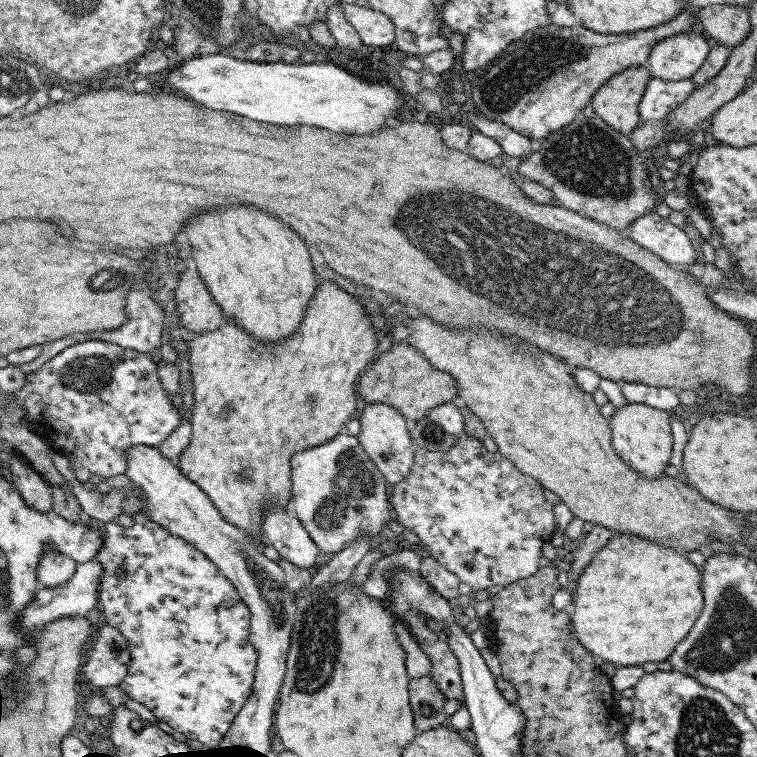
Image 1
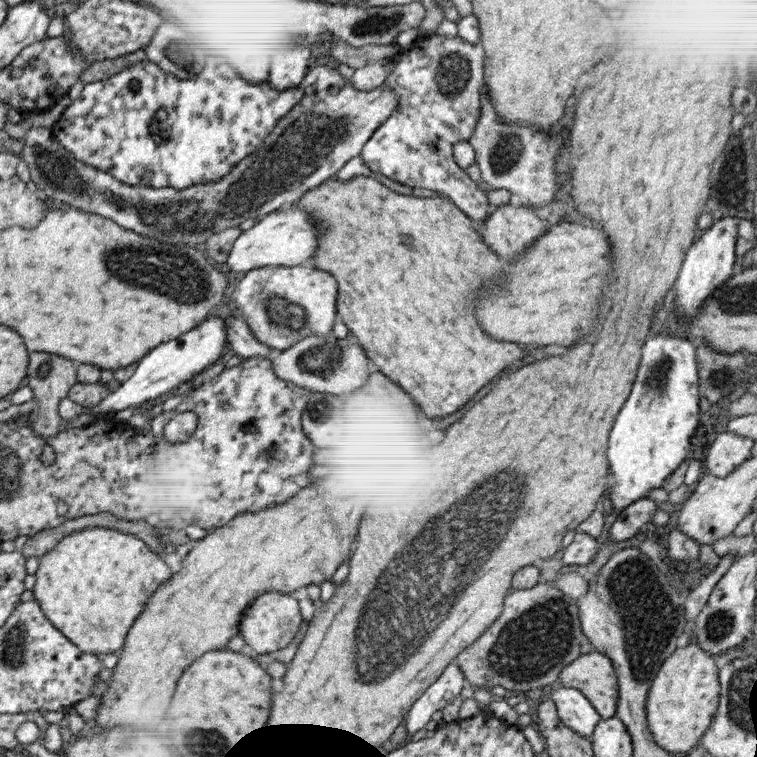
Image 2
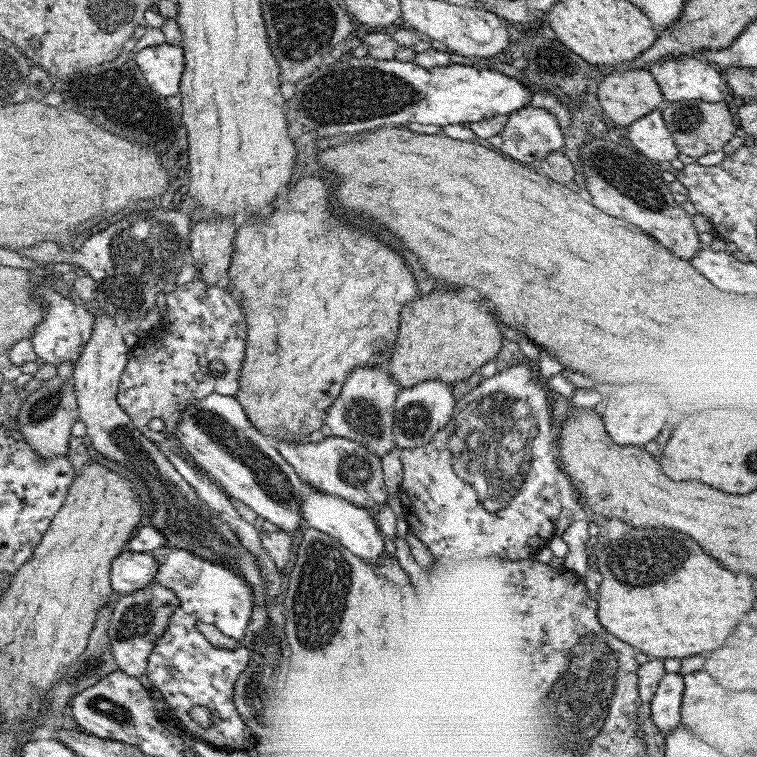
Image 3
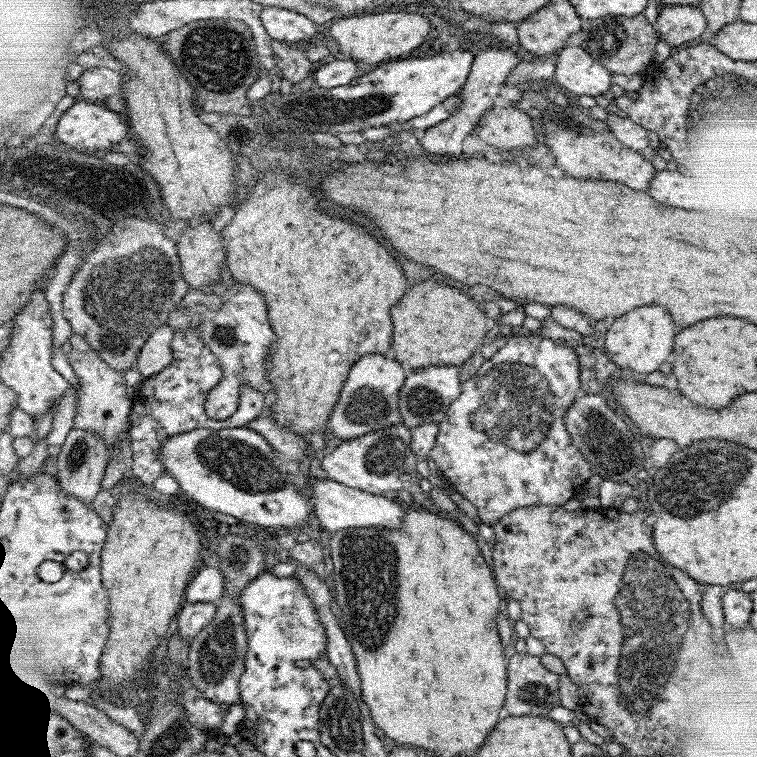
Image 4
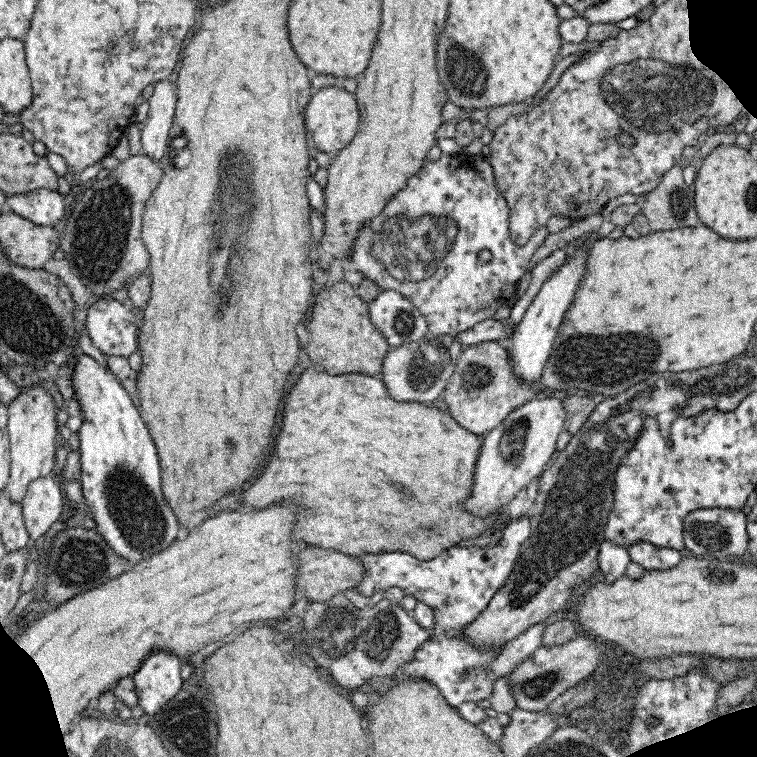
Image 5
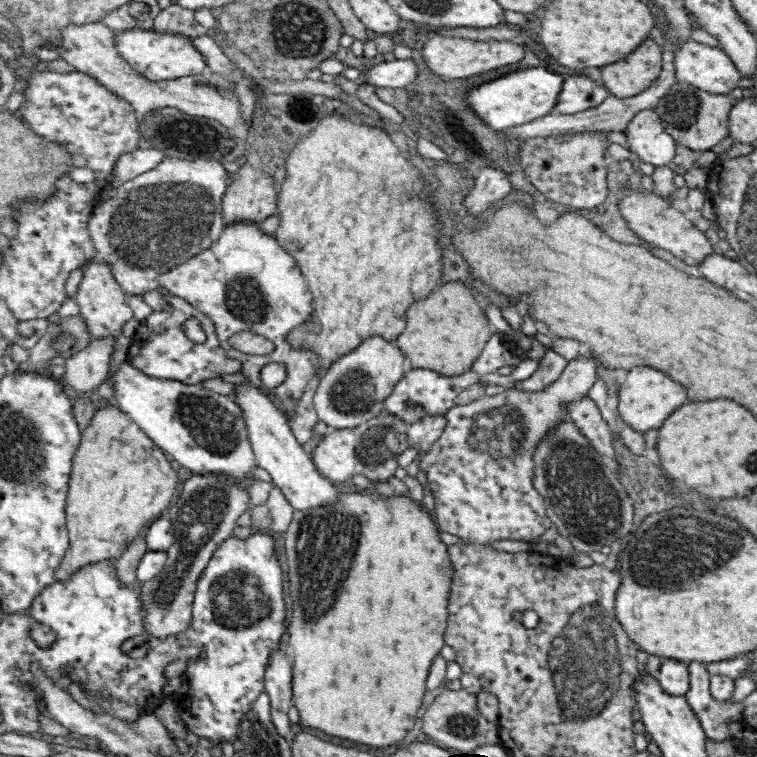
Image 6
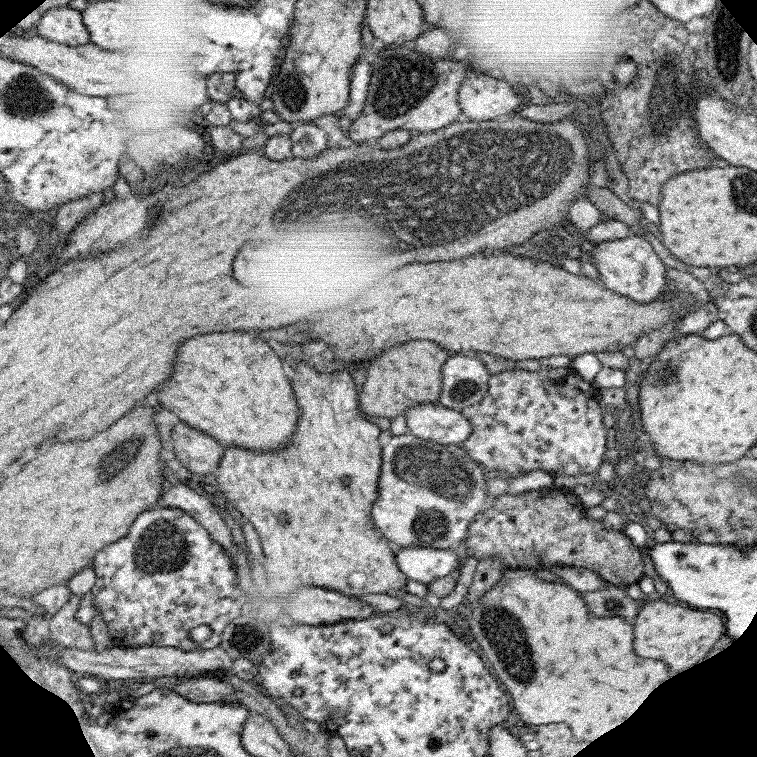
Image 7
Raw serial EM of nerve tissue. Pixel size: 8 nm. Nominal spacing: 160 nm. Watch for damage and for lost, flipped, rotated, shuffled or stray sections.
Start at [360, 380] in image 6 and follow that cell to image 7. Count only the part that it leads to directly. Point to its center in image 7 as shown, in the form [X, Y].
[444, 424]

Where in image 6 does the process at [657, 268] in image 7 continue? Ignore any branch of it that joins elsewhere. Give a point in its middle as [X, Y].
[648, 398]

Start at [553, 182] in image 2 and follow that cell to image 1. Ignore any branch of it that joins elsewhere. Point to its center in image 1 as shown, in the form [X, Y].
[144, 332]

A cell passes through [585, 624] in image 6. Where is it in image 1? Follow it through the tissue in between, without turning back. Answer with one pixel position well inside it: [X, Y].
[574, 727]

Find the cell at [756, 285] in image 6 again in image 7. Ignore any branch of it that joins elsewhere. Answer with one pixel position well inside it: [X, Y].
[481, 96]

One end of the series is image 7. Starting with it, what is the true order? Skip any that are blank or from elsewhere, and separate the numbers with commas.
7, 1, 2, 5, 3, 4, 6

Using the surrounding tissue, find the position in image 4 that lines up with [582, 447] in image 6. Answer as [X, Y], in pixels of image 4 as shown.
[592, 396]

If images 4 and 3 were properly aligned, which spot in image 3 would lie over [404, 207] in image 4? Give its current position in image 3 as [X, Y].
[449, 198]

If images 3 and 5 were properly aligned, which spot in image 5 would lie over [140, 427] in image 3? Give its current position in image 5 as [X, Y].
[497, 585]

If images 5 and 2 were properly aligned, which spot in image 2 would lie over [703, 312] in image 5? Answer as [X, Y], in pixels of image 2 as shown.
[74, 275]

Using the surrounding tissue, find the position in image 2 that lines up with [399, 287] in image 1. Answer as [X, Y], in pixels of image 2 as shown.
[465, 428]

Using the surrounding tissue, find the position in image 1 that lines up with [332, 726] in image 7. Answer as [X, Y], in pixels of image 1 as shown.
[123, 618]

